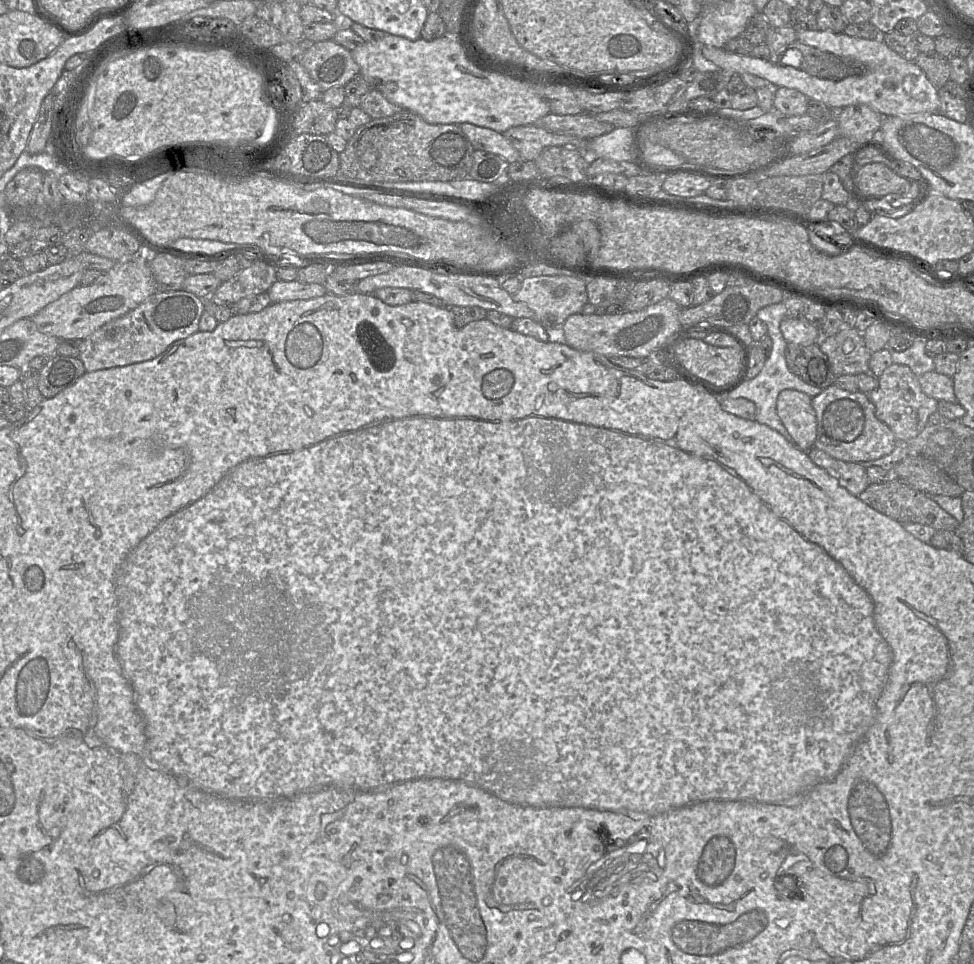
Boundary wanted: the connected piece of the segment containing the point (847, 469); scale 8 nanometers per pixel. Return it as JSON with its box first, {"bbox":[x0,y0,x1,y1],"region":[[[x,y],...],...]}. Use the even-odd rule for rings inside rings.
{"bbox":[806,447,870,496],"region":[[[816,447],[806,452],[816,465],[834,477],[851,494],[859,496],[870,484],[866,469],[861,464],[835,459]]]}

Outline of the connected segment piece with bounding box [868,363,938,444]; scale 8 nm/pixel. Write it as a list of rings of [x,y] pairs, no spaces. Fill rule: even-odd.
[[[892,363],[878,377],[878,382],[878,387],[868,393],[871,402],[875,406],[876,417],[891,429],[899,444],[905,444],[915,438],[924,429],[930,415],[938,411],[938,401],[922,391],[918,377],[906,365]]]

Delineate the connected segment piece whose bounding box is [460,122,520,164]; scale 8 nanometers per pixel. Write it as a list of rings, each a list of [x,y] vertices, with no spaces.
[[[468,122],[461,123],[460,127],[474,150],[483,150],[496,154],[509,164],[520,160],[519,152],[502,133]]]

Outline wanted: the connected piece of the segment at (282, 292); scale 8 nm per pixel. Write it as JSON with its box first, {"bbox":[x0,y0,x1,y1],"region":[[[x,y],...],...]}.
{"bbox":[267,280,327,303],"region":[[[277,280],[272,284],[267,293],[271,303],[279,303],[321,297],[327,294],[327,290],[323,284],[319,283]]]}

